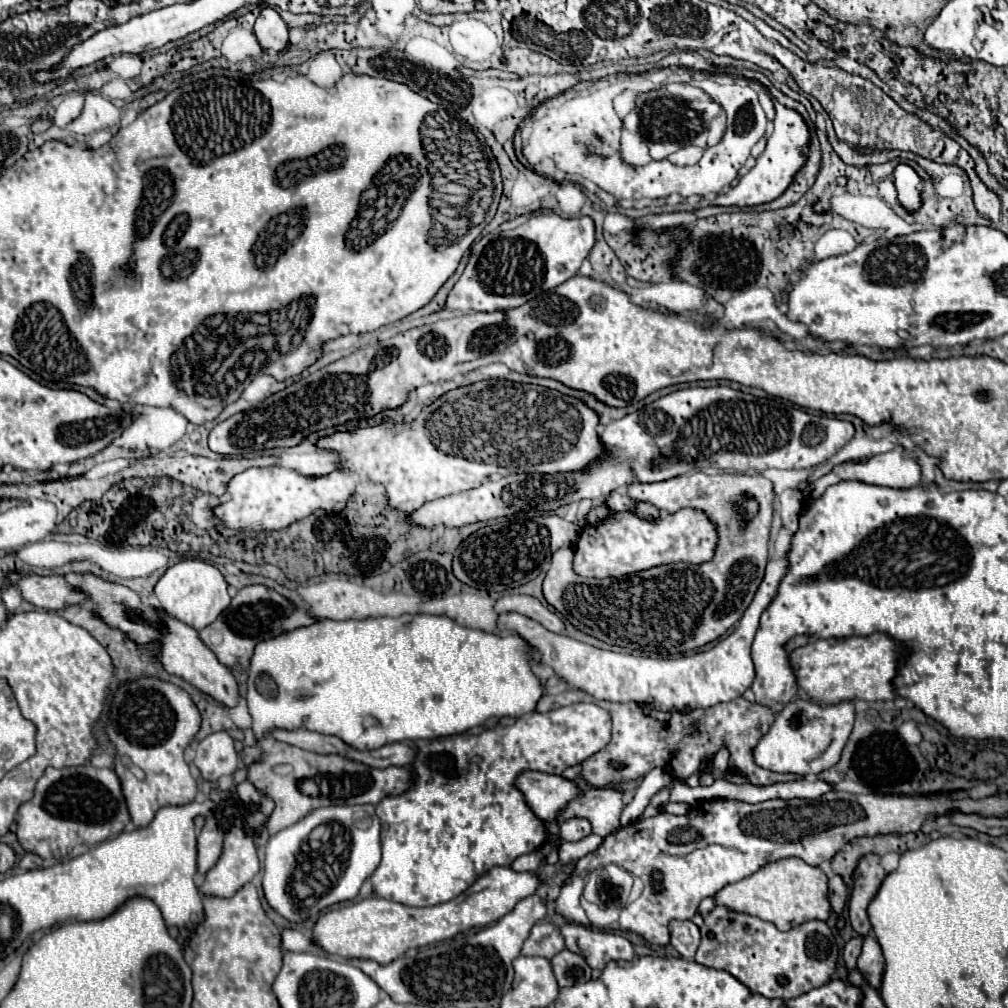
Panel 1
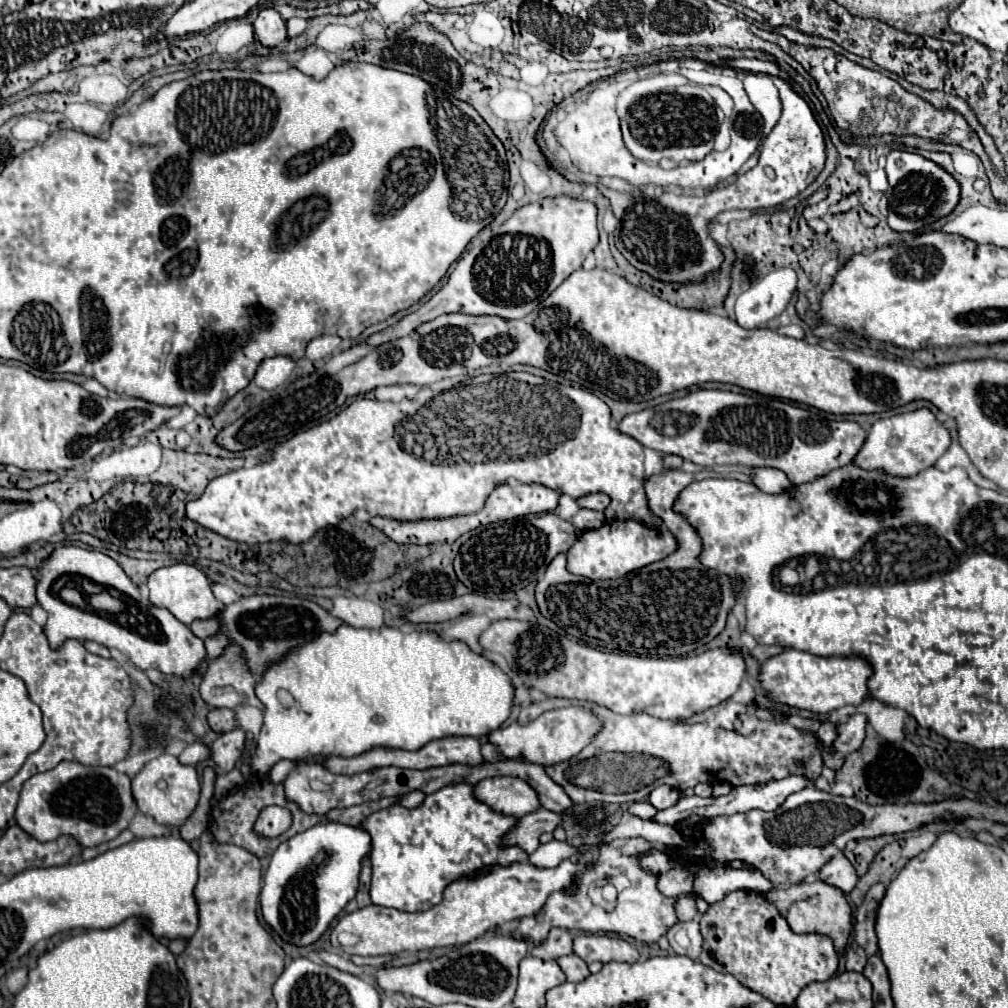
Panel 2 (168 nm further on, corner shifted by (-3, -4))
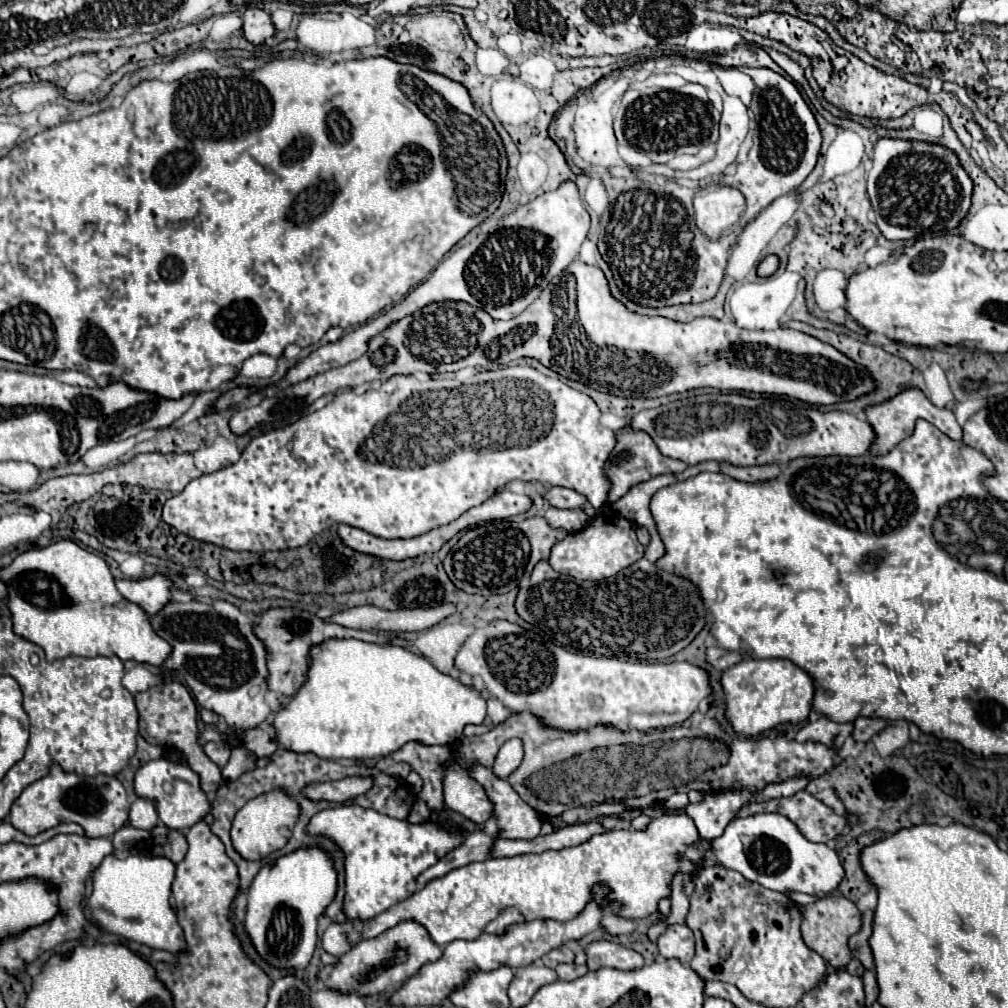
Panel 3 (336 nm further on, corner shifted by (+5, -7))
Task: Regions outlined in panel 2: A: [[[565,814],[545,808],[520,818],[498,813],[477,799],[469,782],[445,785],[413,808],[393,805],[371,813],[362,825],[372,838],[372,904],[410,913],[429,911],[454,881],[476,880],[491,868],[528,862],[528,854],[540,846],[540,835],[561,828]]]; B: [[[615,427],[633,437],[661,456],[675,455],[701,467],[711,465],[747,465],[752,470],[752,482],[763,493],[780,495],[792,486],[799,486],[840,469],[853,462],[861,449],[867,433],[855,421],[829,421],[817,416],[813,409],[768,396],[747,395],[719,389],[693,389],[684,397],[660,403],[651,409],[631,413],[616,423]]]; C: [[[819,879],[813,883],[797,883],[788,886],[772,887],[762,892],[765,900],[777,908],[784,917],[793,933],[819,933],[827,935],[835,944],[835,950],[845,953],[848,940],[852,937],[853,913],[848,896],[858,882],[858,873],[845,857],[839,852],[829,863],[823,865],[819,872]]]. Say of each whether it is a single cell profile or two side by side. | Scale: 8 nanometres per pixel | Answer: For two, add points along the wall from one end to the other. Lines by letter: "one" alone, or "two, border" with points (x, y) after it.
A: two, border (519, 818), (515, 829), (506, 836), (505, 840), (509, 844), (518, 844), (528, 853)
B: two, border (752, 470), (755, 467), (778, 468), (792, 485)
C: two, border (820, 878), (828, 884), (835, 886), (847, 896)

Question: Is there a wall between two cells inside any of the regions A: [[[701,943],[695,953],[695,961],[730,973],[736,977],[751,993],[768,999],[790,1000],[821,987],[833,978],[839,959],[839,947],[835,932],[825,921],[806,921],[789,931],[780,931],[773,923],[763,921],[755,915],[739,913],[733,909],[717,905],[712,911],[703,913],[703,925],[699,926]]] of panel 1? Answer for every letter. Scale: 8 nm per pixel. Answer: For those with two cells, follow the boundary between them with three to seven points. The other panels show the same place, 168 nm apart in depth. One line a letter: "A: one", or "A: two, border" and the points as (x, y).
A: one

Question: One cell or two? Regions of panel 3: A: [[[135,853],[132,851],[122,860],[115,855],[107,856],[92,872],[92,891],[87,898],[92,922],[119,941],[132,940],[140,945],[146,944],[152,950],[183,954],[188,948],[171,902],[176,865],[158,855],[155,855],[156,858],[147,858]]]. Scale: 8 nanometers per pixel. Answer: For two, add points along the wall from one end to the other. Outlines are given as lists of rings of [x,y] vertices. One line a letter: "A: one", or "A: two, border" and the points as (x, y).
A: one

